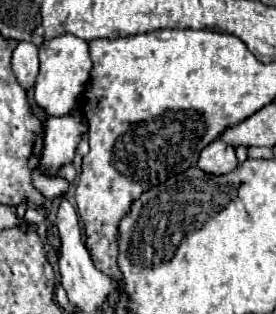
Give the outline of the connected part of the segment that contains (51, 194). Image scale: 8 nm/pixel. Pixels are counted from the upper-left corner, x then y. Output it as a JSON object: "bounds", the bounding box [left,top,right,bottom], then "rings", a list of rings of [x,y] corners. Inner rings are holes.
{"bounds":[32,169,68,199],"rings":[[[38,169],[32,173],[32,185],[38,189],[46,199],[60,197],[68,191],[68,183],[64,179],[54,179],[54,177],[44,177]]]}

